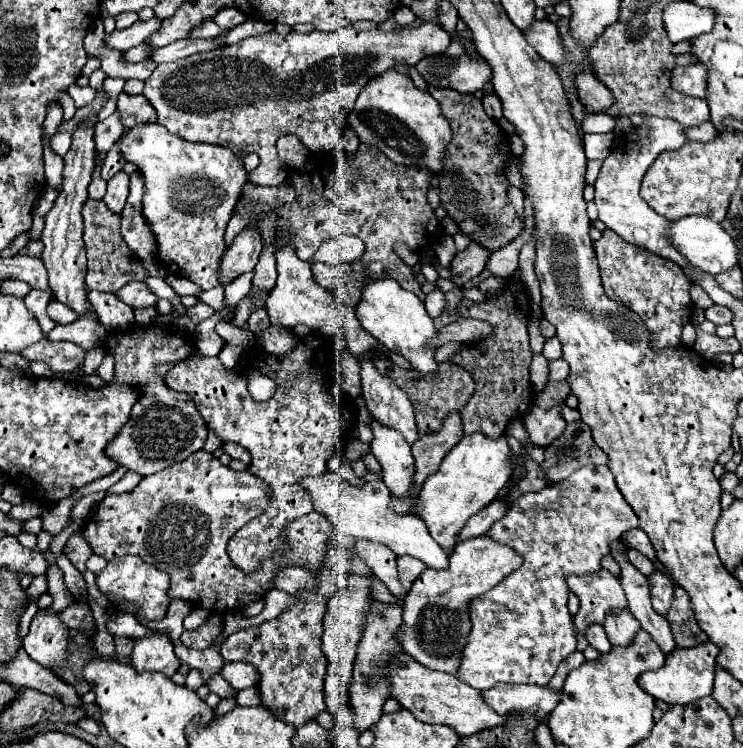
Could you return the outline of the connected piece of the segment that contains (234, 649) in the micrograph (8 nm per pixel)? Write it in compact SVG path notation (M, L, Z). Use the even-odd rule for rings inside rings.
M334 538L328 542L328 550L318 568L308 568L316 580L318 590L306 590L306 598L286 608L278 618L264 622L260 626L240 630L232 634L222 644L222 656L226 662L250 662L260 672L260 694L264 706L280 720L302 726L312 720L318 712L326 710L324 702L324 676L326 676L326 656L322 652L322 618L330 596L336 592L336 578L340 574L350 574L354 550L342 546ZM280 710L280 712L278 712Z

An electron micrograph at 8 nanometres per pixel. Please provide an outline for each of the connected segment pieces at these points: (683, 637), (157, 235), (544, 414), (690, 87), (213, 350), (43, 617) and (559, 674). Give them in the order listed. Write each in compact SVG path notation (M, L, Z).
M680 586L674 588L674 600L670 604L670 610L664 614L664 618L670 624L670 630L672 630L672 636L678 648L694 648L702 642L708 642L706 632L700 630L694 618L692 606L690 606L690 600L684 588Z
M148 122L148 124L140 124L138 128L126 130L124 138L120 138L118 148L124 160L132 162L144 178L142 216L150 232L154 234L154 240L158 246L156 258L160 260L160 264L168 272L198 284L202 290L214 288L218 284L220 256L224 254L224 246L226 246L224 244L226 224L234 214L234 206L240 198L242 186L248 182L248 174L244 172L240 158L236 158L230 152L230 148L180 140L178 136L172 136L158 122Z
M532 406L532 410L524 416L524 426L530 444L546 448L564 432L566 422L560 416L560 406L554 406L552 410L540 410L538 406Z
M690 64L690 66L676 66L672 70L670 86L676 92L704 98L706 96L706 68L702 64Z
M214 312L212 318L198 324L194 330L194 346L200 350L203 356L217 356L224 344L224 340L220 340L220 336L214 332L214 324L220 322L220 318L222 318L220 312Z
M38 610L30 624L30 632L24 638L26 654L44 668L54 668L66 660L66 646L68 632L58 614L46 614L44 610Z
M572 652L566 660L562 660L562 664L558 666L558 670L556 670L556 674L554 674L554 678L550 680L550 684L554 686L554 688L562 688L562 684L564 684L564 680L566 680L566 676L568 676L568 672L570 670L574 670L574 668L578 668L580 664L584 662L584 654L582 652Z

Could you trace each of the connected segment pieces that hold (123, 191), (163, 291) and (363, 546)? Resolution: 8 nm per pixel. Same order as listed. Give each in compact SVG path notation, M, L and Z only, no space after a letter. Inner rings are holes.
M118 172L112 180L108 180L108 192L104 196L104 204L114 214L120 214L122 208L124 208L126 198L128 198L128 176Z
M148 278L148 280L144 280L144 284L146 284L148 290L154 292L158 298L166 298L166 300L170 300L170 302L174 304L174 308L176 308L178 314L184 314L184 312L186 312L186 308L180 304L178 296L172 292L172 288L170 288L162 278Z
M358 540L356 554L366 562L374 576L378 576L396 598L404 598L406 592L400 588L396 572L396 554L382 544L370 544L368 540Z

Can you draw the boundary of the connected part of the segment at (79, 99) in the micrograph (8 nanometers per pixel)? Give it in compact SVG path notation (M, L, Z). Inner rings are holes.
M72 84L66 92L72 96L76 108L82 108L82 106L90 104L90 102L94 100L94 96L96 96L96 92L94 92L90 86L84 86L84 88L82 88L82 86L78 86L78 84Z

